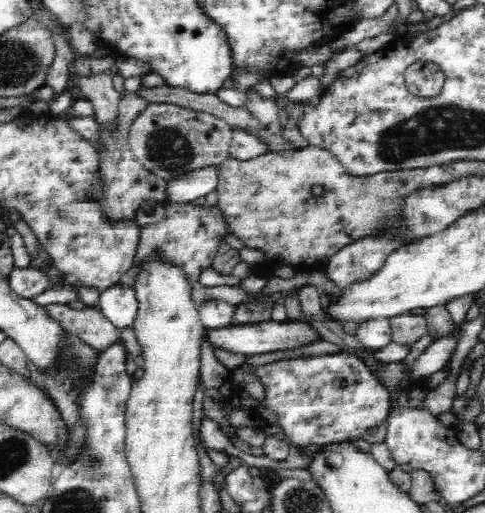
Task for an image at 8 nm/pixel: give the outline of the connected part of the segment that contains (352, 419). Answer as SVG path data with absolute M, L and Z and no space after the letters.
M341 351L279 360L252 373L267 390L265 406L277 413L281 427L297 448L354 441L387 418L390 393L359 358Z

